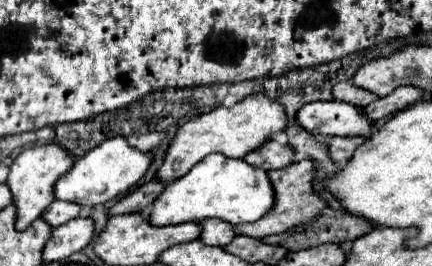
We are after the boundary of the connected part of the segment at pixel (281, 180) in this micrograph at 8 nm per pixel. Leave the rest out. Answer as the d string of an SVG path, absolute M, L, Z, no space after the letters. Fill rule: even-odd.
M304 159L304 161L292 163L284 169L268 171L268 179L274 187L274 207L254 223L236 225L234 233L236 235L246 235L246 237L252 237L252 239L264 239L266 235L282 233L284 229L290 229L292 225L298 225L298 221L310 221L312 217L318 217L320 211L324 209L324 201L318 195L314 195L314 191L312 191L314 169L316 169L314 163L310 159Z

